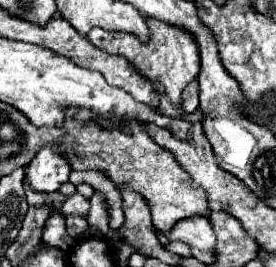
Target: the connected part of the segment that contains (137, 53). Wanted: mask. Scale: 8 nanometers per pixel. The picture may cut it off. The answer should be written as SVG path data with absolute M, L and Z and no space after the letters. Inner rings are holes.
M146 18L148 30L150 30L150 40L142 42L138 36L128 34L128 32L104 32L104 30L90 30L88 40L92 46L108 52L108 54L118 54L124 56L128 62L136 62L136 68L154 82L158 96L160 96L160 110L166 116L180 118L184 114L180 102L182 102L182 90L198 76L198 66L200 66L200 56L198 56L198 46L192 34L188 30L180 30L178 26L172 26L168 22L152 20ZM162 86L162 92L160 92Z

